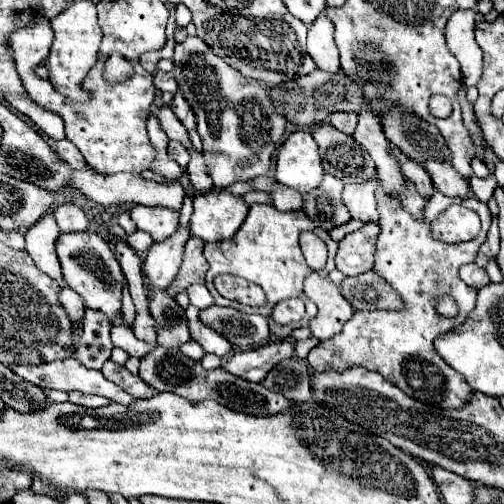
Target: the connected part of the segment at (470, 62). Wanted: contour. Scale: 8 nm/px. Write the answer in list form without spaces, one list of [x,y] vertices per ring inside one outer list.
[[[460,9],[446,25],[446,43],[462,65],[462,82],[466,87],[475,86],[482,75],[482,51],[474,39],[476,11]]]

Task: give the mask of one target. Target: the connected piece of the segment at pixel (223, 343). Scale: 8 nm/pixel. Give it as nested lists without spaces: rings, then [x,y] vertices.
[[[192,305],[186,307],[186,317],[188,317],[188,325],[190,325],[190,335],[194,341],[198,341],[202,345],[202,349],[206,353],[214,353],[218,357],[224,357],[230,353],[232,345],[216,331],[212,331],[210,327],[202,325],[198,319],[198,309],[194,309]]]

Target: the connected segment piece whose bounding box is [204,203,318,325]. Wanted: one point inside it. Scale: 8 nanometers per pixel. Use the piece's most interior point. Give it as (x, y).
(265, 250)

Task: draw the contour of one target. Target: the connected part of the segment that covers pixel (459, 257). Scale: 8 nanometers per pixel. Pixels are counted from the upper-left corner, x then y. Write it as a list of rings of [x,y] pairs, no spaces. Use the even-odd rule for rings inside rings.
[[[372,107],[372,111],[364,111],[358,115],[358,127],[354,137],[374,159],[378,175],[384,183],[378,195],[382,231],[376,243],[374,271],[398,291],[404,307],[382,311],[356,311],[352,319],[344,325],[340,335],[318,343],[308,353],[308,363],[314,371],[324,371],[328,367],[344,369],[350,365],[362,365],[370,371],[378,371],[384,379],[388,379],[406,395],[422,403],[428,403],[432,407],[462,407],[470,401],[472,391],[466,385],[464,377],[456,373],[450,365],[446,365],[444,359],[434,351],[432,341],[440,333],[456,329],[474,309],[476,289],[460,281],[458,267],[464,263],[474,263],[480,245],[486,241],[490,219],[482,219],[482,231],[476,239],[456,245],[444,245],[430,235],[430,223],[434,219],[410,219],[410,215],[396,201],[396,195],[402,191],[404,175],[400,173],[398,163],[388,155],[390,143],[382,133],[378,111],[380,107]],[[442,295],[454,297],[458,305],[456,317],[444,317],[436,311],[436,301]]]

